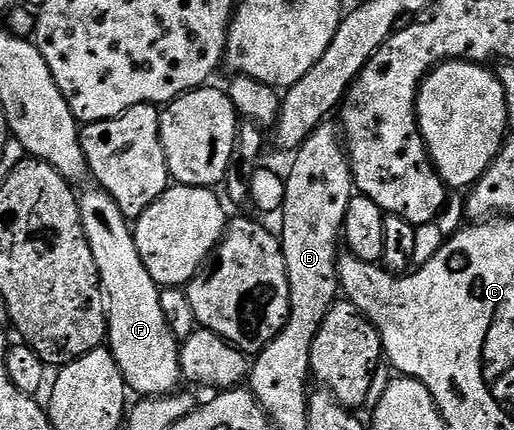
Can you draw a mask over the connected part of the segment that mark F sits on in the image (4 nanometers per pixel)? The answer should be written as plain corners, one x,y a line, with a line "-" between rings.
94,189
79,198
79,211
105,295
106,341
109,343
111,355
117,360
123,373
123,379
127,381
128,387
134,393
136,390
139,396
170,396
180,389
179,382
181,383
183,378
183,369
179,363
180,339
173,336
173,332
165,320
165,312
161,312
159,303
161,288
153,280
153,276
149,276
149,268
145,268
145,264
141,260
141,252
137,252
132,223
124,216
121,208
111,199
106,190

